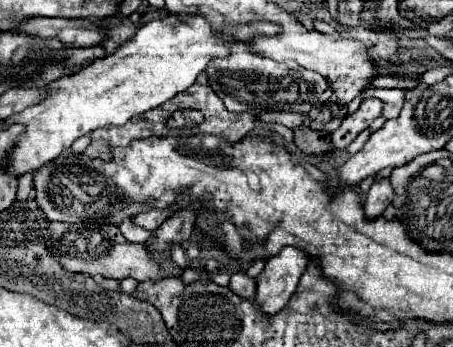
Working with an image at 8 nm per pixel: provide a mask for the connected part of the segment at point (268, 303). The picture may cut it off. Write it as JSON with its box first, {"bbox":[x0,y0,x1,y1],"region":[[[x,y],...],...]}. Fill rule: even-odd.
{"bbox":[256,246,308,314],"region":[[[286,246],[278,256],[270,258],[260,276],[256,276],[256,304],[264,314],[278,314],[294,294],[300,276],[308,266],[302,250]]]}

